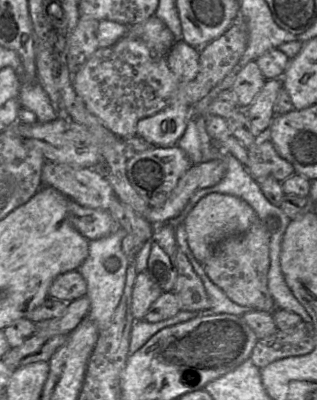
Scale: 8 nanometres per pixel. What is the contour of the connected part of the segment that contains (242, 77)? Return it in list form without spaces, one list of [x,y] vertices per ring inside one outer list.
[[[255,61],[249,62],[237,73],[231,90],[235,93],[241,110],[252,104],[265,82],[266,79]]]

